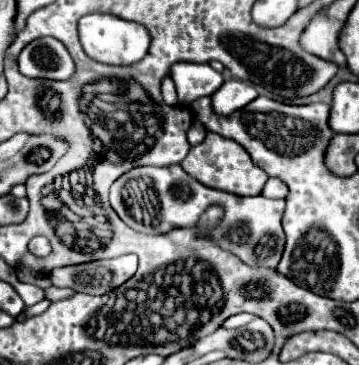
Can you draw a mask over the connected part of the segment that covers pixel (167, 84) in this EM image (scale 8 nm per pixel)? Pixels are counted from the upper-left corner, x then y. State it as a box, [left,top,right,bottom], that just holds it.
[162,77,178,105]

